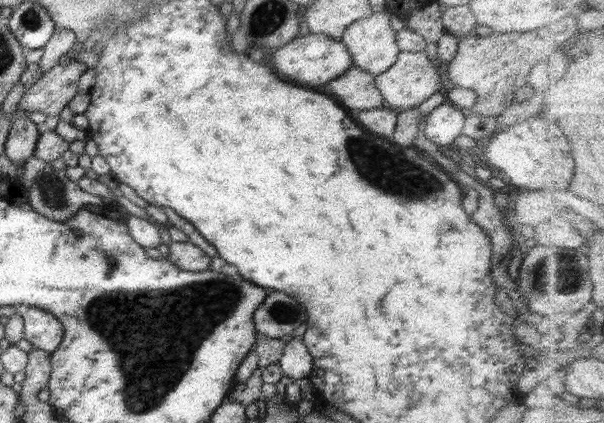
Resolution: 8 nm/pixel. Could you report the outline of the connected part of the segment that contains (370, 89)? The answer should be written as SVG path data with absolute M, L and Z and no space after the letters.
M351 66L343 75L327 83L331 97L346 110L368 110L385 107L381 94L371 75L357 66Z

